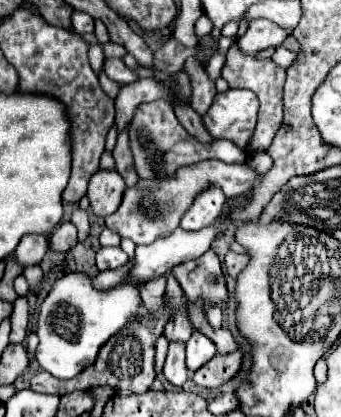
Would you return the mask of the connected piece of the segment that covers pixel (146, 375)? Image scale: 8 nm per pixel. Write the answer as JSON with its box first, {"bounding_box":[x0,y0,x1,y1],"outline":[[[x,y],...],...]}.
{"bounding_box":[31,306,169,396],"outline":[[[161,306],[155,314],[143,314],[137,318],[139,322],[133,322],[129,330],[123,330],[121,334],[115,334],[103,348],[101,354],[97,356],[97,362],[89,368],[85,368],[77,378],[71,380],[59,380],[53,378],[49,372],[39,372],[31,378],[31,390],[37,390],[41,394],[57,394],[65,396],[75,390],[89,390],[93,386],[111,386],[119,392],[147,392],[155,380],[155,342],[159,334],[163,332],[163,326],[169,318],[167,306]]]}

